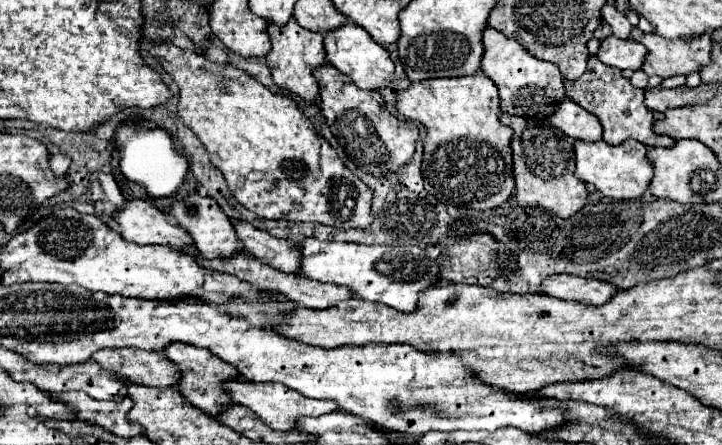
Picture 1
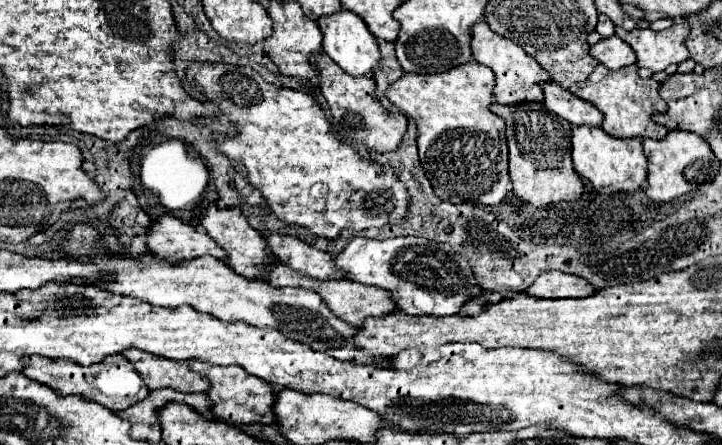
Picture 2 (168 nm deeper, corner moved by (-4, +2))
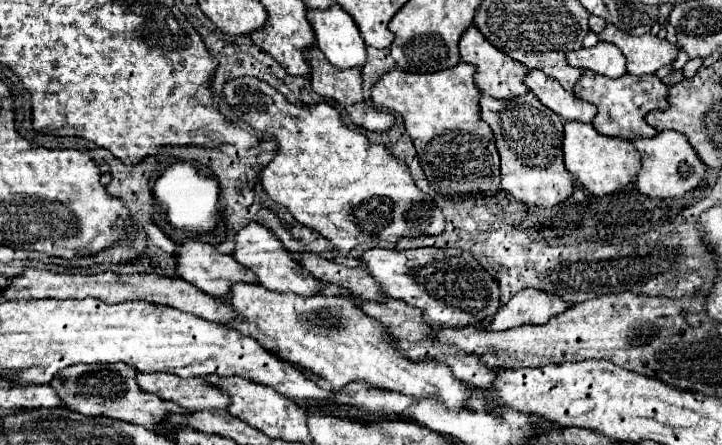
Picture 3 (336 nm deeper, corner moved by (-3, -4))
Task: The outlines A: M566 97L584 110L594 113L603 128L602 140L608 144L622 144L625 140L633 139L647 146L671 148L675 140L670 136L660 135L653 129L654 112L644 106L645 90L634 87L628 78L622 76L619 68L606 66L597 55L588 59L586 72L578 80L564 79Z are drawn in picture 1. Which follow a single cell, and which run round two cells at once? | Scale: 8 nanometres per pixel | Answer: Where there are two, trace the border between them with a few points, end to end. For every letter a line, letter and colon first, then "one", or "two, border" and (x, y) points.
A: one

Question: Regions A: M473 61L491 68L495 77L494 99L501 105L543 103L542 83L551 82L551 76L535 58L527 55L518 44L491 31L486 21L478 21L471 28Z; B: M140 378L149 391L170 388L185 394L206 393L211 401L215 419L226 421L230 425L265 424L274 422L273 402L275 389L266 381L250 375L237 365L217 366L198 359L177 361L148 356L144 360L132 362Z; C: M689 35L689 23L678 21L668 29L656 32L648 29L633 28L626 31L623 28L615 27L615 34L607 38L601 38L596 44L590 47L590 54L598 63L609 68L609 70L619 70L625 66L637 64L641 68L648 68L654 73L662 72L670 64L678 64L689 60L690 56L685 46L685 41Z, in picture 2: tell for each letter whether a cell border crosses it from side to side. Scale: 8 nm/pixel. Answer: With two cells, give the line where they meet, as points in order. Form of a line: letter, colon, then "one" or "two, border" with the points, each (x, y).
A: one
B: two, border (186, 361), (185, 363), (193, 371), (203, 375), (208, 380), (209, 387), (206, 392)
C: two, border (615, 34), (621, 37), (633, 50), (637, 63)

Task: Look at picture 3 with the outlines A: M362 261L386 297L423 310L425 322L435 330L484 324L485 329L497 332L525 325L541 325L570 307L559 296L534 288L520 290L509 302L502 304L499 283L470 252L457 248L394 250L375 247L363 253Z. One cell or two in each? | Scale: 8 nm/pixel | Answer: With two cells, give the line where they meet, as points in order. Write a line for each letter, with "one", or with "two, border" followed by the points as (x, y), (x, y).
A: two, border (502, 304), (493, 315), (484, 325)

